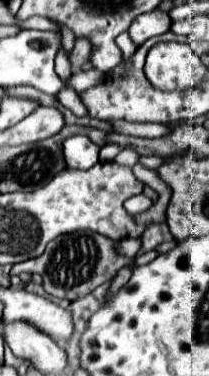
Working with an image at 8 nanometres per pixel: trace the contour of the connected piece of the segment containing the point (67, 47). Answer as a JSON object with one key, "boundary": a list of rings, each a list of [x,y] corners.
{"boundary":[[[55,22],[55,23],[61,29],[63,47],[69,58],[71,50],[73,49],[73,46],[75,44],[76,38],[74,34],[66,26],[63,26],[63,24],[61,24],[60,22]]]}

